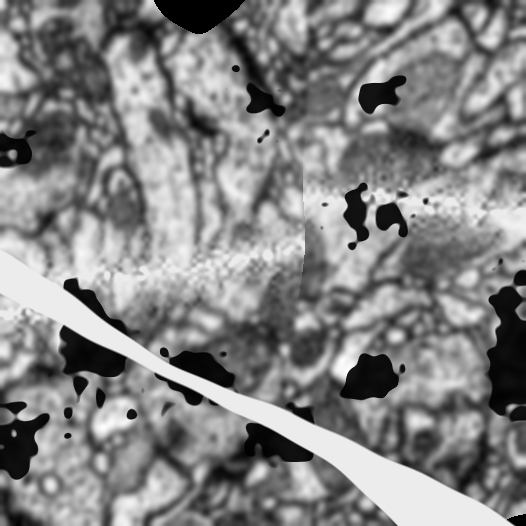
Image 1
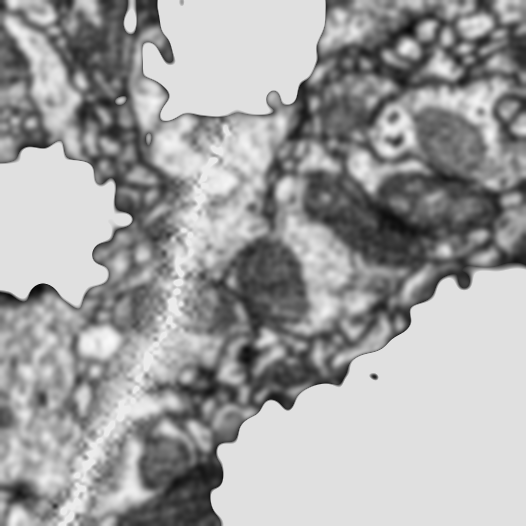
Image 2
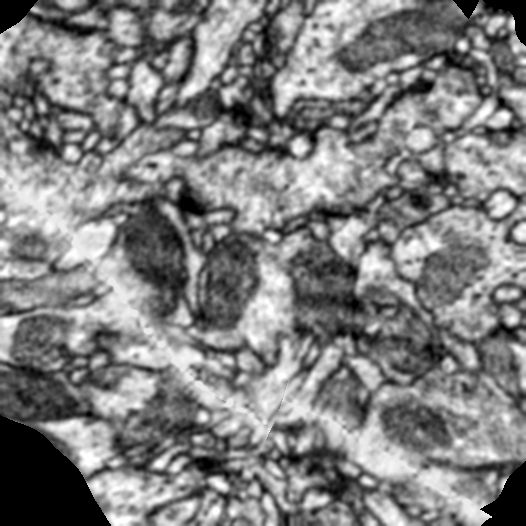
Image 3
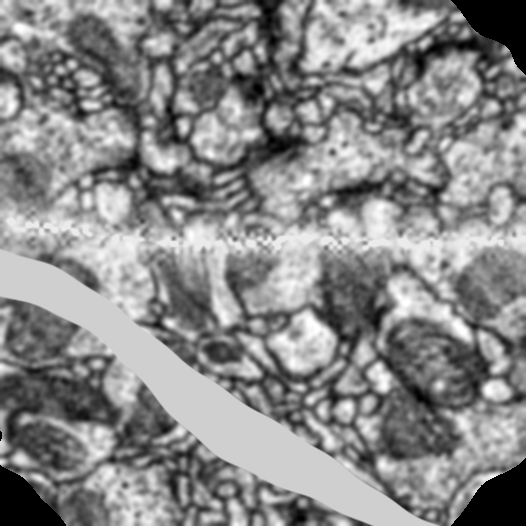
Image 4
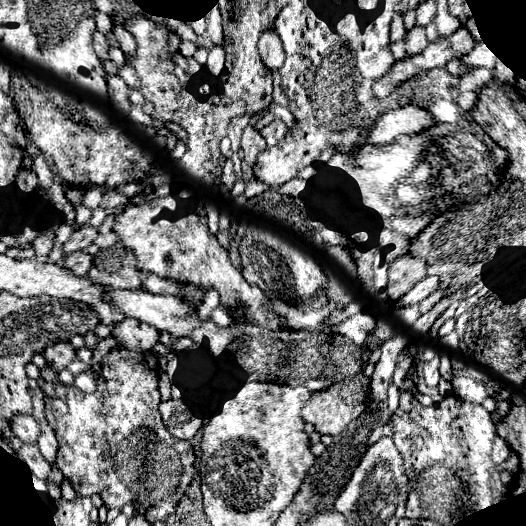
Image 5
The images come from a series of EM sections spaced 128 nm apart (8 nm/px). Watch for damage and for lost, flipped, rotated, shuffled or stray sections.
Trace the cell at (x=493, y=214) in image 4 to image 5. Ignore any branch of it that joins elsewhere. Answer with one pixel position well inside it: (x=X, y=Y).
(x=270, y=47)

